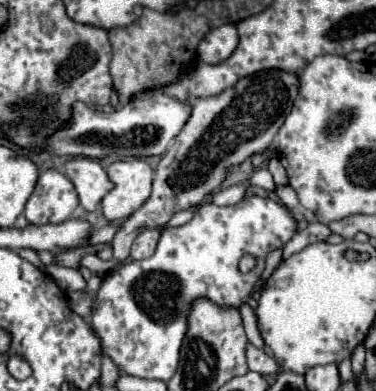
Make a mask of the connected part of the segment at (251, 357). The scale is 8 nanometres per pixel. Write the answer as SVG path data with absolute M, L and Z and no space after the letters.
M250 342L246 346L246 360L248 360L248 368L252 372L258 372L258 374L274 374L274 372L278 372L278 364L274 362L274 358L270 358L264 350L258 350Z

